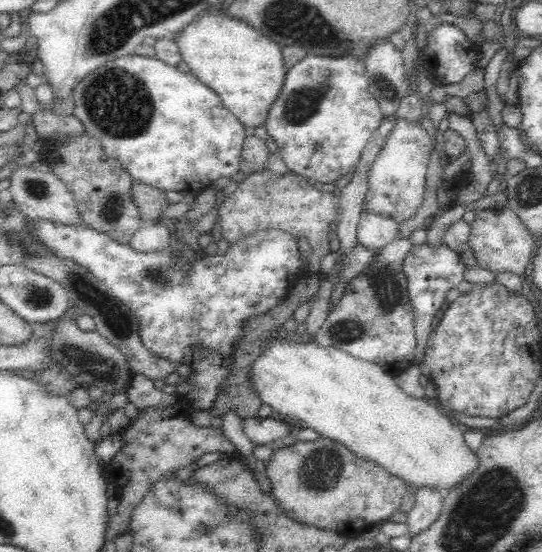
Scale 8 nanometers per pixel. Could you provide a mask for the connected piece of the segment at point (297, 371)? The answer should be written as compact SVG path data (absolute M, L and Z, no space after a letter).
M274 338L270 341L270 347L249 365L249 378L261 402L272 407L273 411L284 417L292 417L295 421L304 421L320 437L337 441L356 455L376 462L391 475L400 477L408 486L418 489L430 487L446 493L480 467L475 451L470 451L464 441L464 427L453 423L450 415L435 401L406 395L392 374L342 349L322 347L317 342Z

